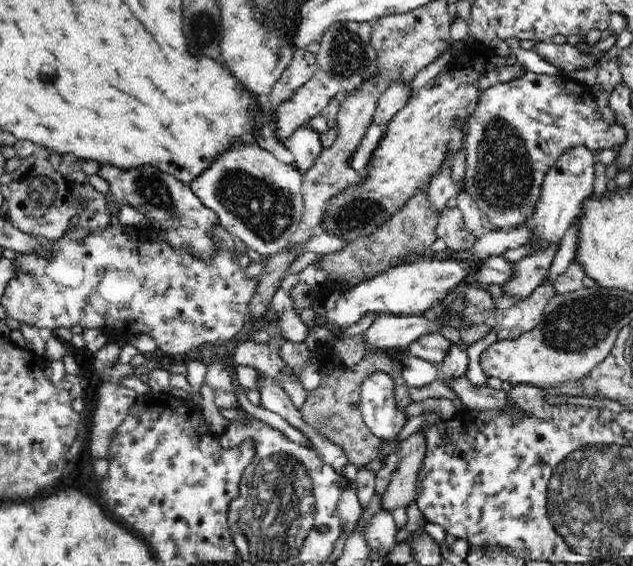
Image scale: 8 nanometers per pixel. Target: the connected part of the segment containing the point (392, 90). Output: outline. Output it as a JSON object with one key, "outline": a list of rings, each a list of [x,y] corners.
{"outline":[[[397,79],[396,82],[389,83],[389,87],[378,97],[379,107],[375,115],[375,123],[386,126],[397,111],[405,108],[411,96],[411,86],[409,82]]]}

